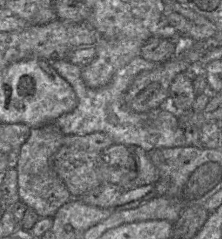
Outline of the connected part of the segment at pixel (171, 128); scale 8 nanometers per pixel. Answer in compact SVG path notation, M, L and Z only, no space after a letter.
M139 55L120 69L109 84L98 89L86 86L81 77L82 67L70 63L67 59L54 61L51 64L56 73L71 85L78 102L72 112L63 114L54 121L64 135L87 135L101 132L110 136L114 144L137 146L146 152L190 146L178 122L178 113L169 105L145 113L133 112L125 106L125 93L135 77L143 71L153 70L160 64L148 61Z

